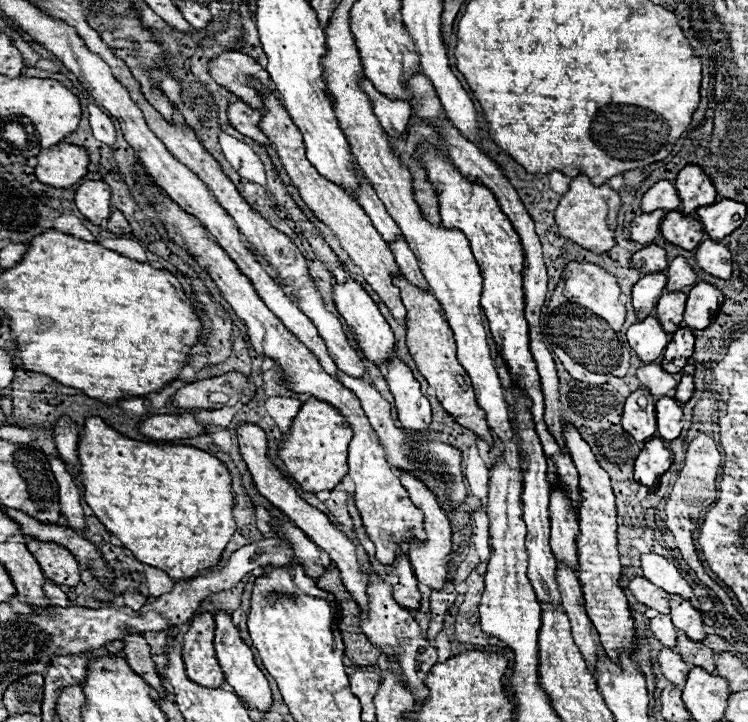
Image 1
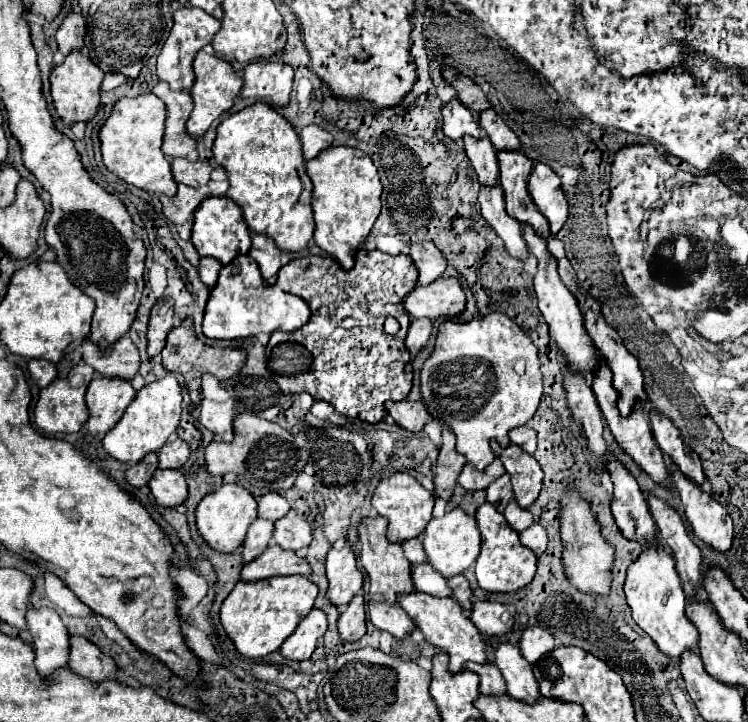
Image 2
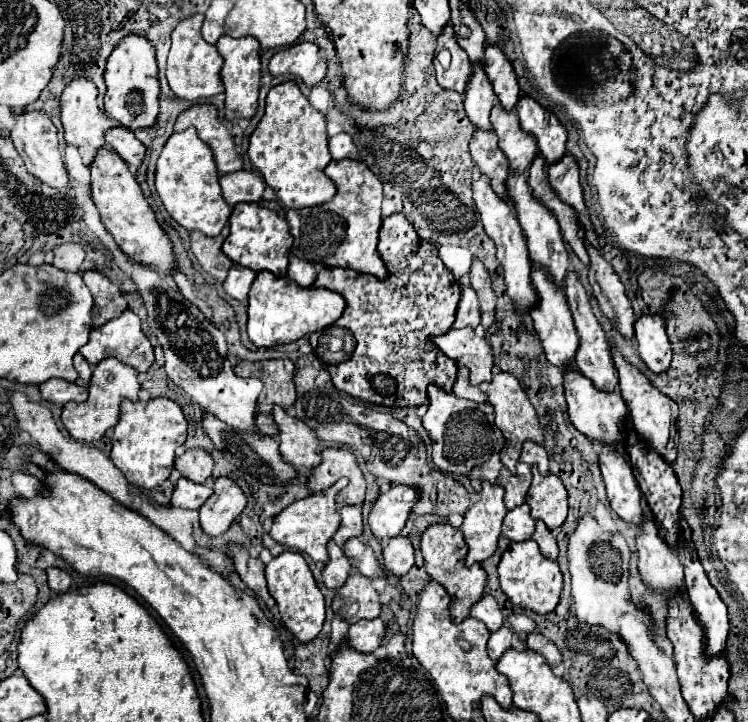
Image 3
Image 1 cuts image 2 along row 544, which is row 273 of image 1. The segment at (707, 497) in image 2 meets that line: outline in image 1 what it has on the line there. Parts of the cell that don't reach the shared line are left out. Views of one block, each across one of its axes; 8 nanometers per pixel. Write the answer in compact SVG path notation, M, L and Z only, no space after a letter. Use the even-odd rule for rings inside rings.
M704 240L698 248L696 248L696 262L700 264L700 268L712 276L718 276L722 280L728 280L732 274L730 262L732 262L732 254L728 250L728 246L724 246L718 240Z

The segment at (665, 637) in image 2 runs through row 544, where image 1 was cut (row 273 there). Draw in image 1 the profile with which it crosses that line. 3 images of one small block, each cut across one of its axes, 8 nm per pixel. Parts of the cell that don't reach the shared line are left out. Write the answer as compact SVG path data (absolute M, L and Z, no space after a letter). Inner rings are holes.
M662 272L646 274L634 284L634 288L632 288L634 310L640 320L644 320L646 316L652 314L658 298L664 294L664 288L666 288L666 274L662 274Z

